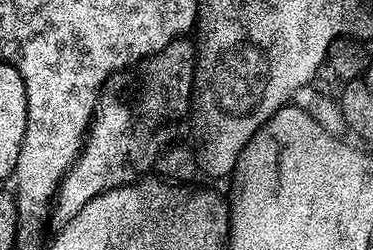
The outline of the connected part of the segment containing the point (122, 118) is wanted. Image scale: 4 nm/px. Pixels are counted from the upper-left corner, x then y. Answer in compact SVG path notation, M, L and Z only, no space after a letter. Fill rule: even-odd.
M177 37L154 55L108 76L96 96L82 149L58 184L56 211L62 217L80 213L100 193L127 187L153 172L156 157L177 140L182 118L191 110L195 58L195 44Z

